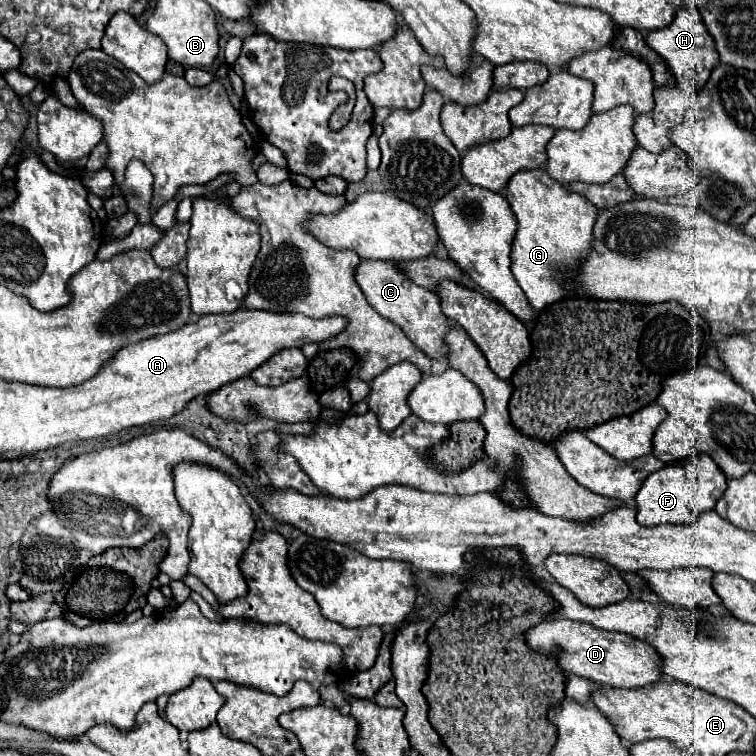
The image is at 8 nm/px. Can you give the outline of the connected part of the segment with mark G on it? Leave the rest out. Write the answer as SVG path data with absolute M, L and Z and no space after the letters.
M545 168L517 172L505 188L505 198L517 218L517 234L511 252L513 276L529 304L535 310L543 310L551 302L571 296L573 288L563 284L563 280L573 278L593 250L597 208L587 202L587 198L573 194L555 182Z

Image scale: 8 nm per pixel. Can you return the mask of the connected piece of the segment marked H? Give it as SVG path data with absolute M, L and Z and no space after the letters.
M681 8L675 14L675 20L667 28L649 32L645 40L667 62L671 74L677 80L677 86L681 90L693 94L693 96L705 86L705 82L711 76L711 70L719 64L719 54L715 50L715 40L711 38L707 28L703 26L703 20L699 18L699 14L693 14L687 8Z

